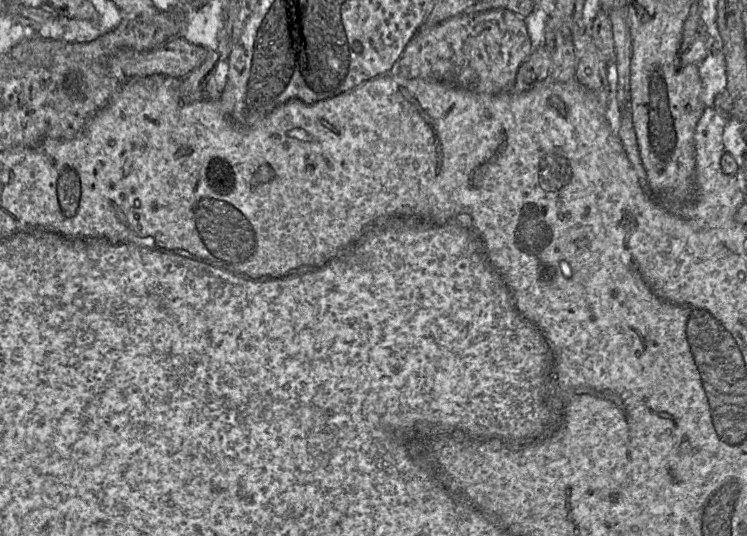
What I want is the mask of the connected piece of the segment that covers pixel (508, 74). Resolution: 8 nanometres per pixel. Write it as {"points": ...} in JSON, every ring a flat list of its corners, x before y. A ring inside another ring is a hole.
{"points":[[492,9,448,19,434,26,421,26,394,65,394,74,425,79,484,94,513,90,519,67,532,53,523,18,507,9]]}

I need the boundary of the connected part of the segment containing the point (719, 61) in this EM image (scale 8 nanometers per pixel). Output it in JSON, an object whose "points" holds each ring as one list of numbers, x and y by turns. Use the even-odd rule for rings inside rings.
{"points":[[723,44,721,49,712,49,711,53,699,64,698,69,702,82,700,100,705,106,713,107,716,96,725,91,727,87,726,60]]}

